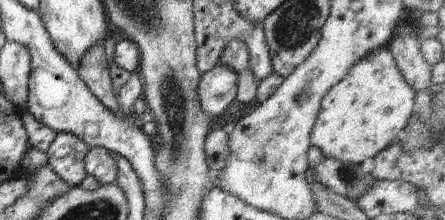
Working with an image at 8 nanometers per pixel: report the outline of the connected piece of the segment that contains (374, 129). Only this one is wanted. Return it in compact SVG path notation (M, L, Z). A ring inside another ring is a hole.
M389 49L372 51L322 99L311 132L311 146L320 148L326 159L361 165L396 142L410 115L416 112L415 90L404 80Z

